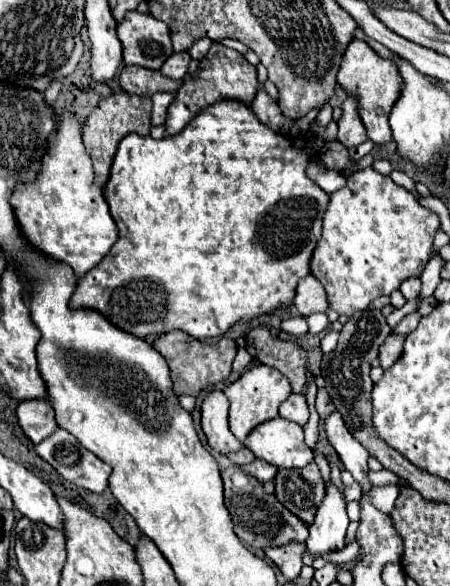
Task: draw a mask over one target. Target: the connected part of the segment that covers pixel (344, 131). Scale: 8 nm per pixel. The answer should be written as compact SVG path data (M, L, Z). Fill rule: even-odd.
M347 98L343 104L343 116L337 122L339 124L339 132L337 132L337 140L345 146L345 148L353 148L359 146L367 140L365 134L365 126L359 118L357 112L357 100L355 98Z

